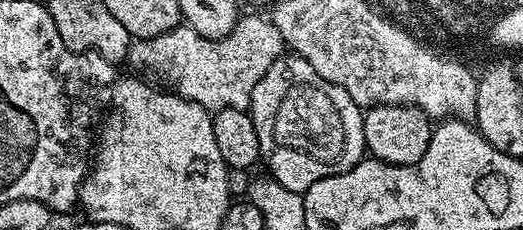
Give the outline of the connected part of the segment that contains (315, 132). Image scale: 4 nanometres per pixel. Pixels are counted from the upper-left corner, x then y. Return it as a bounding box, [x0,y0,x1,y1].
[247,53,366,193]

